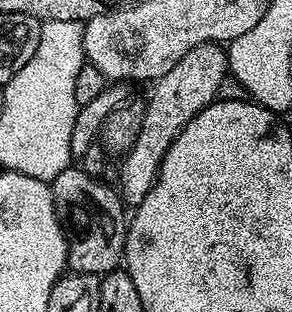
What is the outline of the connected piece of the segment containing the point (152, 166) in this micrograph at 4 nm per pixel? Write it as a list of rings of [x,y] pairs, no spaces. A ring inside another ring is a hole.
[[[203,43],[190,49],[186,57],[182,57],[182,61],[178,61],[174,69],[170,69],[170,73],[155,80],[153,87],[156,88],[153,89],[152,96],[147,96],[144,105],[142,130],[138,133],[138,141],[134,141],[128,154],[119,160],[118,190],[129,208],[135,209],[146,197],[146,193],[152,191],[170,145],[199,111],[217,102],[221,94],[220,86],[229,75],[227,50],[219,43]]]

